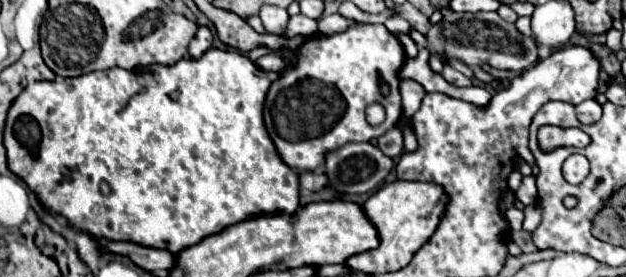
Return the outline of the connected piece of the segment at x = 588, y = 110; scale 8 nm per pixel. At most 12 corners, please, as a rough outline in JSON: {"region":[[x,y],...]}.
{"region":[[585,100],[577,106],[581,124],[601,120],[601,104]]}

